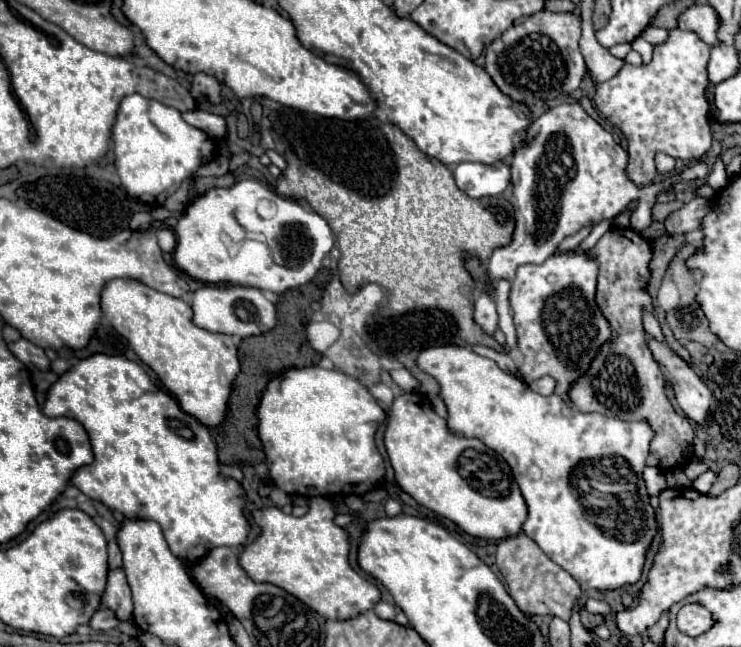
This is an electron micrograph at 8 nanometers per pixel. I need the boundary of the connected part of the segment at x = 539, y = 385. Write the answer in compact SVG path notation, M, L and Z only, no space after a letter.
M545 376L545 378L539 378L539 380L531 382L531 388L533 388L537 394L549 396L549 394L555 390L555 380L553 380L551 376Z

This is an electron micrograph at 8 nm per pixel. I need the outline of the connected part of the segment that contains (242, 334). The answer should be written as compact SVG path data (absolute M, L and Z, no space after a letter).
M201 286L193 292L193 322L199 328L209 332L235 334L239 338L247 338L253 334L263 334L275 326L275 306L265 298L259 288L251 286Z

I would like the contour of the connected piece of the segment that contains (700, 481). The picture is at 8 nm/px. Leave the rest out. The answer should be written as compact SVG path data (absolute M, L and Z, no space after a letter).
M707 470L707 472L703 472L703 476L699 476L697 480L695 480L695 490L699 492L699 494L707 494L709 490L711 490L711 486L713 486L713 482L717 480L717 474L713 472L713 470Z

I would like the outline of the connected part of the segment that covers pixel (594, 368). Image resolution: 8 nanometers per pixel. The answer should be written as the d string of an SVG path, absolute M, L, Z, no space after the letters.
M611 226L593 246L593 254L599 260L595 300L609 320L613 334L611 340L601 346L599 356L593 360L587 374L571 388L569 398L573 406L585 414L597 412L619 420L645 420L655 432L647 464L659 468L661 472L671 472L669 468L675 466L683 468L689 464L685 462L689 458L687 446L693 442L695 434L689 420L673 410L665 394L665 378L659 364L653 360L641 324L641 308L653 310L651 296L647 294L651 244L633 228Z

